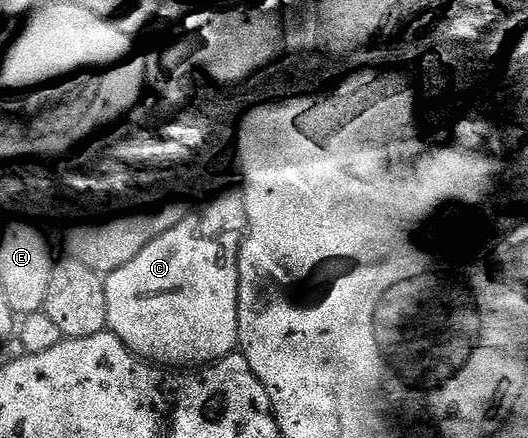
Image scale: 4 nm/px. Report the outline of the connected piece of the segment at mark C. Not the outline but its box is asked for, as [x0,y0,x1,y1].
[100,214,238,366]

